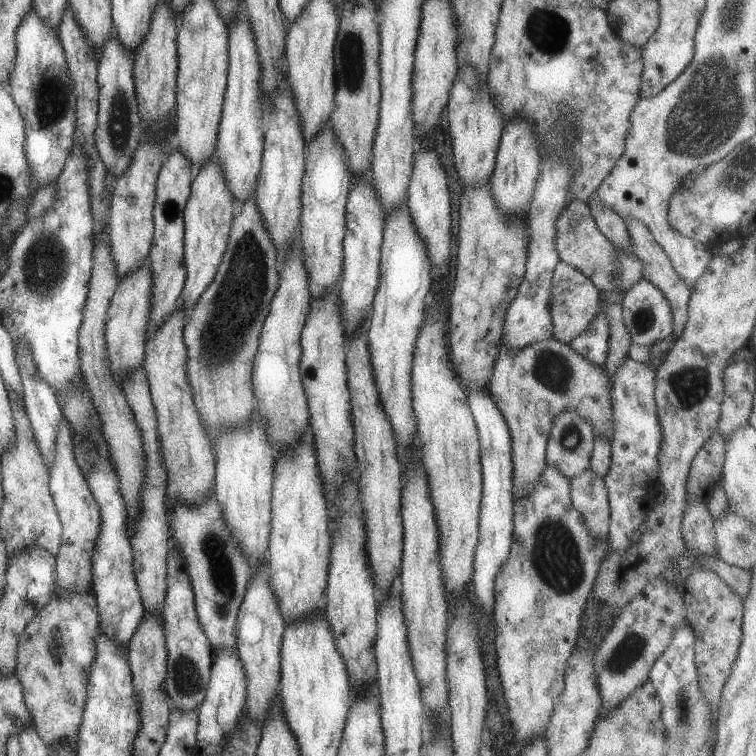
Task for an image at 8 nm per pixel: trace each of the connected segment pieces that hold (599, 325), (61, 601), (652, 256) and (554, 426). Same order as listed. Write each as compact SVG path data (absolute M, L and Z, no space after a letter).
M599 296L599 304L595 310L595 318L587 324L587 330L571 339L569 346L573 352L579 352L591 364L604 366L607 358L609 340L609 322L603 312L603 299Z
M56 586L51 600L31 618L17 638L17 664L13 673L21 683L32 725L47 750L53 750L53 742L69 744L76 750L77 730L87 694L87 673L95 658L95 636L100 633L98 624L92 591L81 594Z
M624 220L624 226L629 232L629 238L631 238L631 249L637 256L638 261L641 262L641 274L644 279L651 281L659 290L665 295L665 298L669 301L670 309L673 318L673 330L671 332L671 340L675 341L679 338L679 334L683 332L683 326L685 326L685 320L687 320L687 308L688 298L690 295L690 289L687 288L687 284L675 274L669 258L665 256L665 252L661 250L661 246L655 242L653 235L648 231L648 228L639 222L639 220Z
M563 410L553 418L546 437L545 465L555 466L565 478L590 468L593 428L575 410Z

